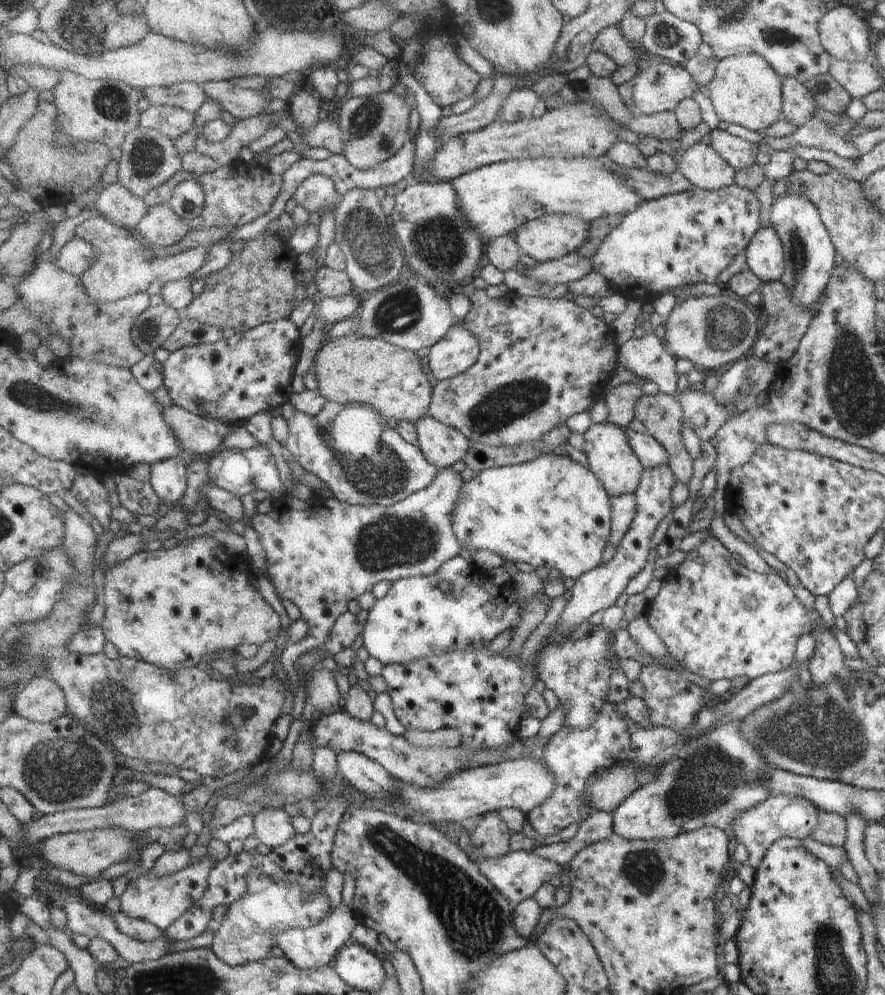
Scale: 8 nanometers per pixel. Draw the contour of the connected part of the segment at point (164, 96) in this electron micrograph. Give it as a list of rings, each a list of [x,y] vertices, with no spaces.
[[[184,82],[175,86],[153,86],[145,88],[142,94],[143,98],[147,98],[153,106],[176,106],[183,110],[195,113],[201,110],[201,106],[207,102],[207,93],[201,90],[201,85]]]

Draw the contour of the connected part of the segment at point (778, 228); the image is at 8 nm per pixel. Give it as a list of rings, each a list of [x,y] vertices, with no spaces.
[[[785,191],[783,196],[777,196],[773,200],[770,206],[770,213],[768,214],[768,221],[768,227],[775,232],[775,236],[779,238],[783,249],[783,274],[781,274],[779,282],[783,284],[783,288],[787,288],[787,292],[793,298],[795,304],[799,304],[799,306],[811,306],[811,304],[815,304],[815,302],[820,300],[829,280],[829,272],[834,266],[833,258],[835,258],[836,253],[829,240],[827,230],[823,228],[823,224],[819,220],[817,208],[809,200]]]

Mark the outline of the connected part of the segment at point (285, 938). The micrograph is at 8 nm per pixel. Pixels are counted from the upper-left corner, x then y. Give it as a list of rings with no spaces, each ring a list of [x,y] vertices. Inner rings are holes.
[[[340,904],[329,914],[329,918],[325,918],[323,922],[319,922],[311,928],[285,930],[285,932],[277,934],[275,936],[276,946],[284,951],[285,956],[293,961],[297,968],[323,968],[323,966],[332,965],[337,952],[352,940],[351,934],[357,924],[358,920],[354,917],[353,909],[345,904]]]

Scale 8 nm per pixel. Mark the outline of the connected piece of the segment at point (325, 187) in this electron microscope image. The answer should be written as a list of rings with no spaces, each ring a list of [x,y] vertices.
[[[322,174],[307,177],[293,193],[292,198],[308,212],[317,212],[319,215],[329,210],[335,212],[335,208],[342,200],[342,196],[339,196],[335,188],[335,182]]]

